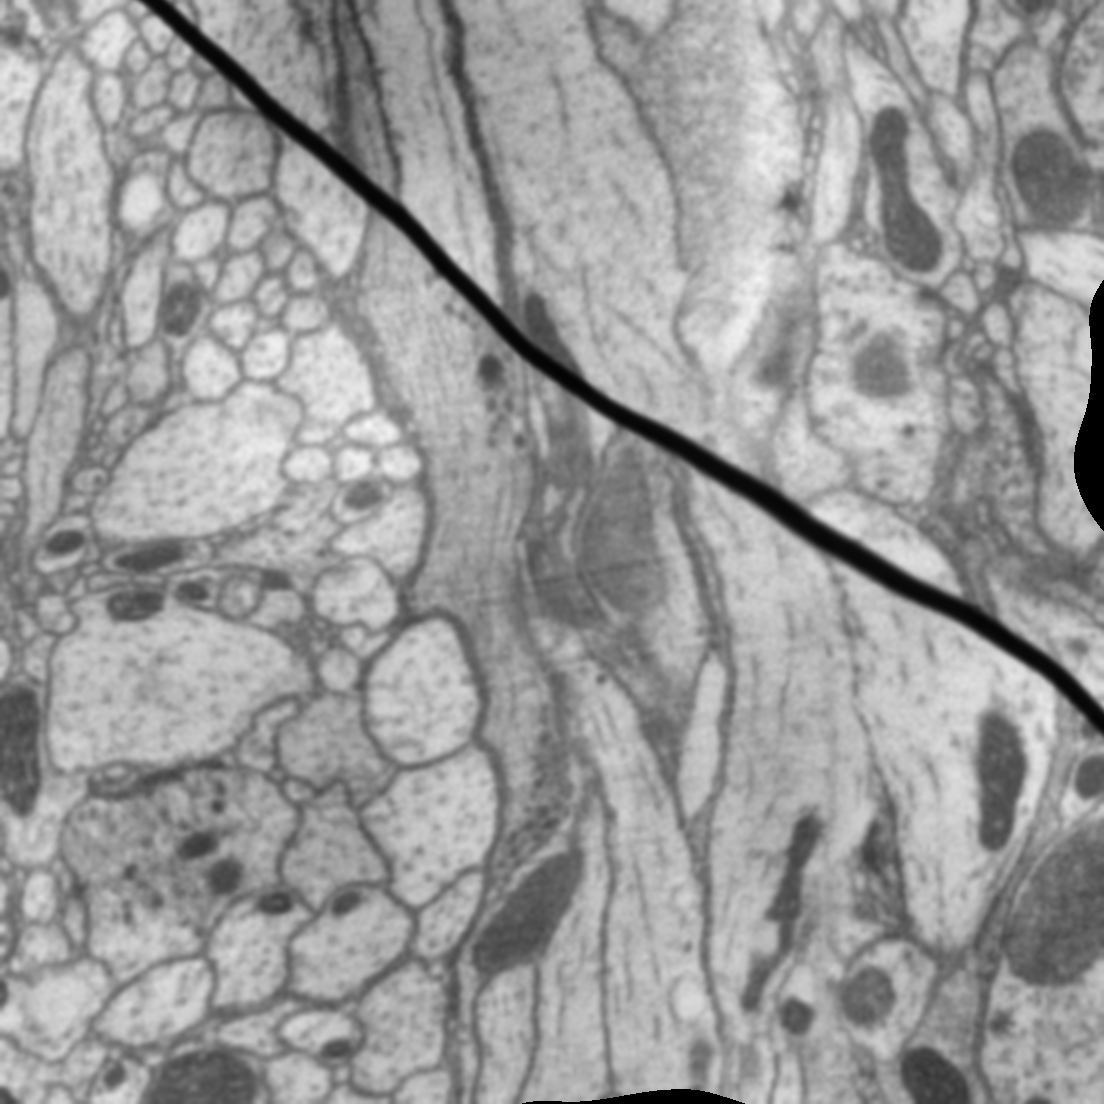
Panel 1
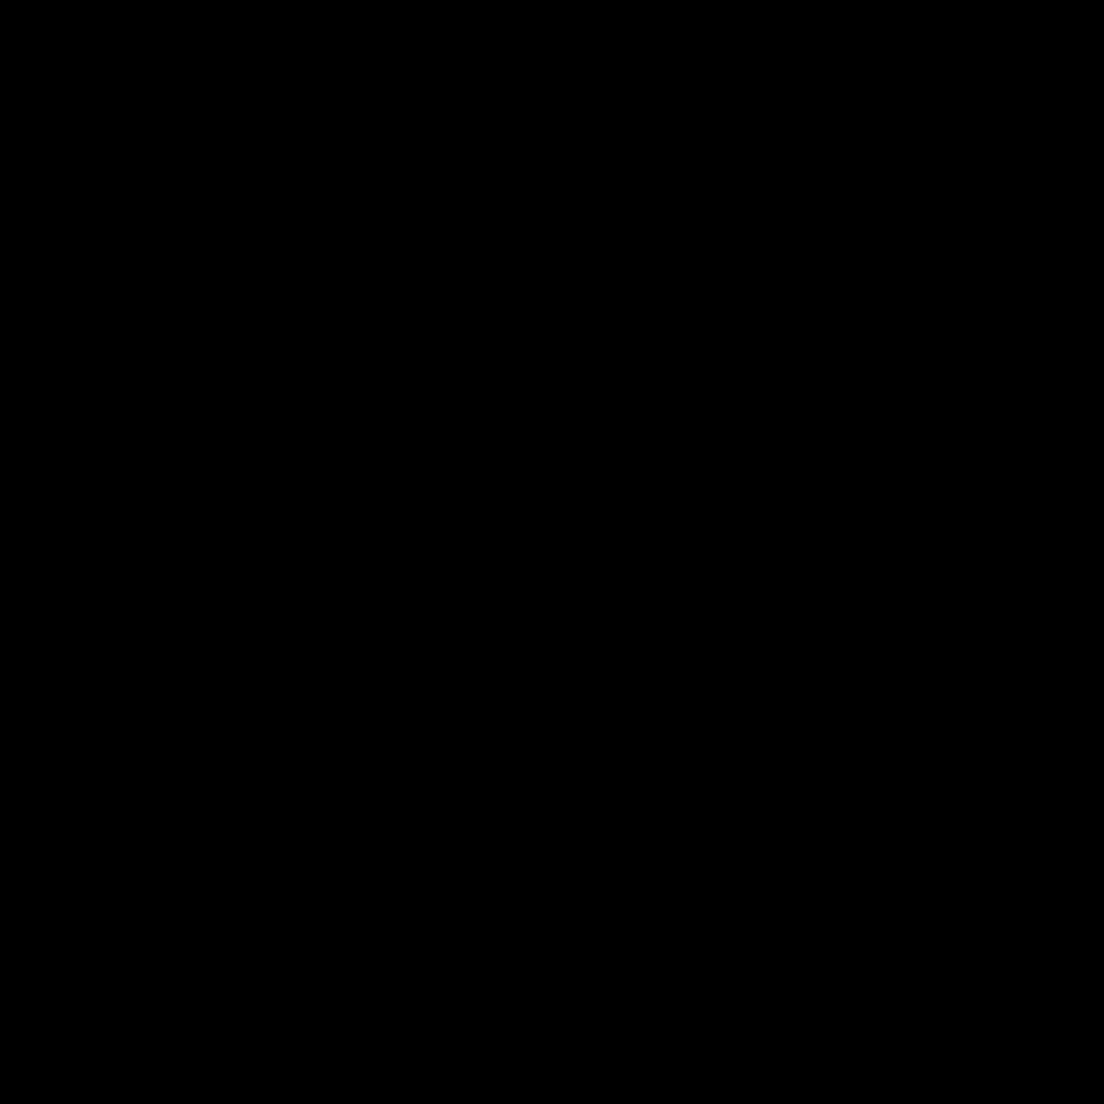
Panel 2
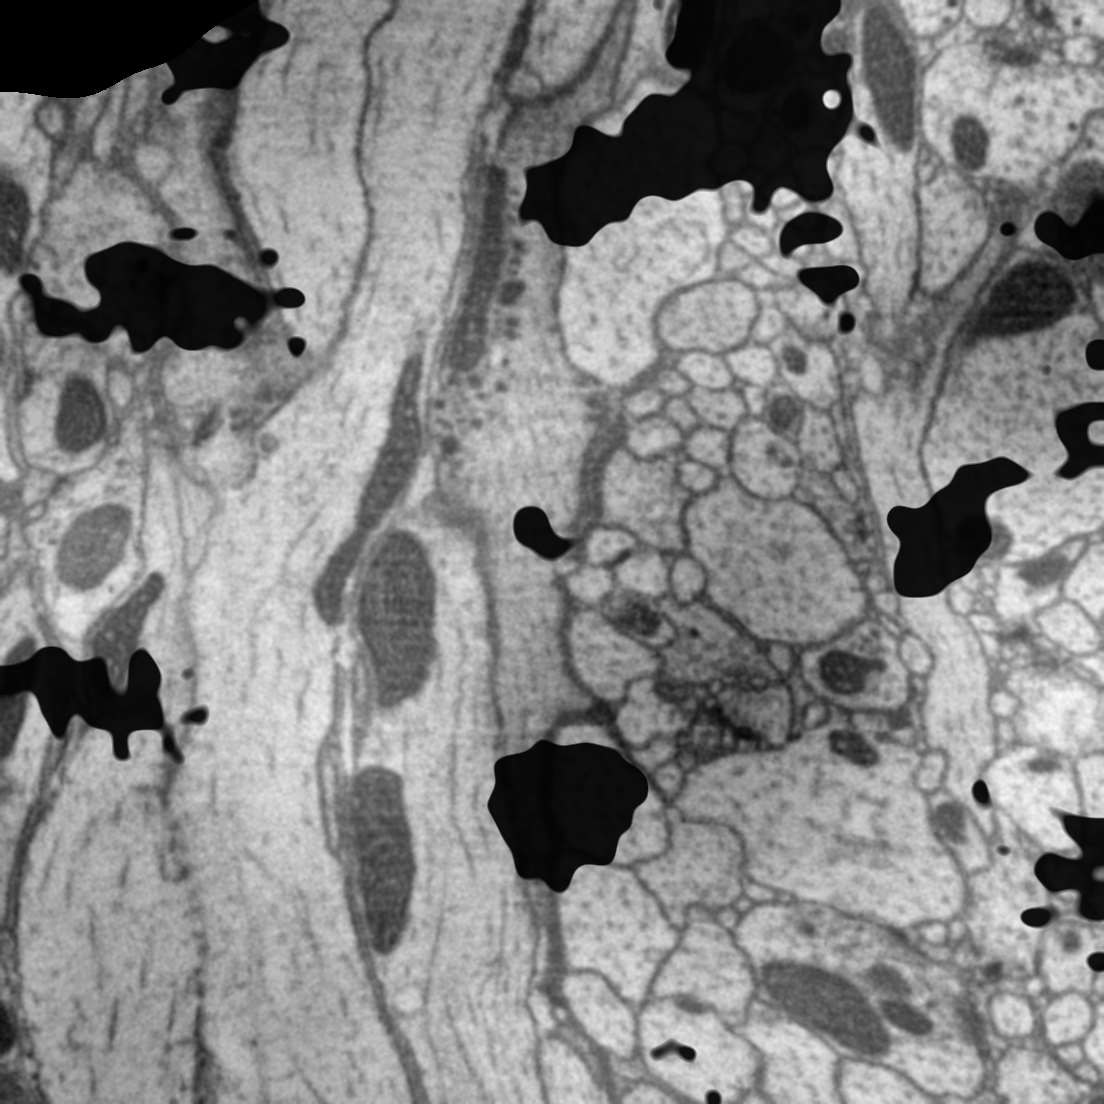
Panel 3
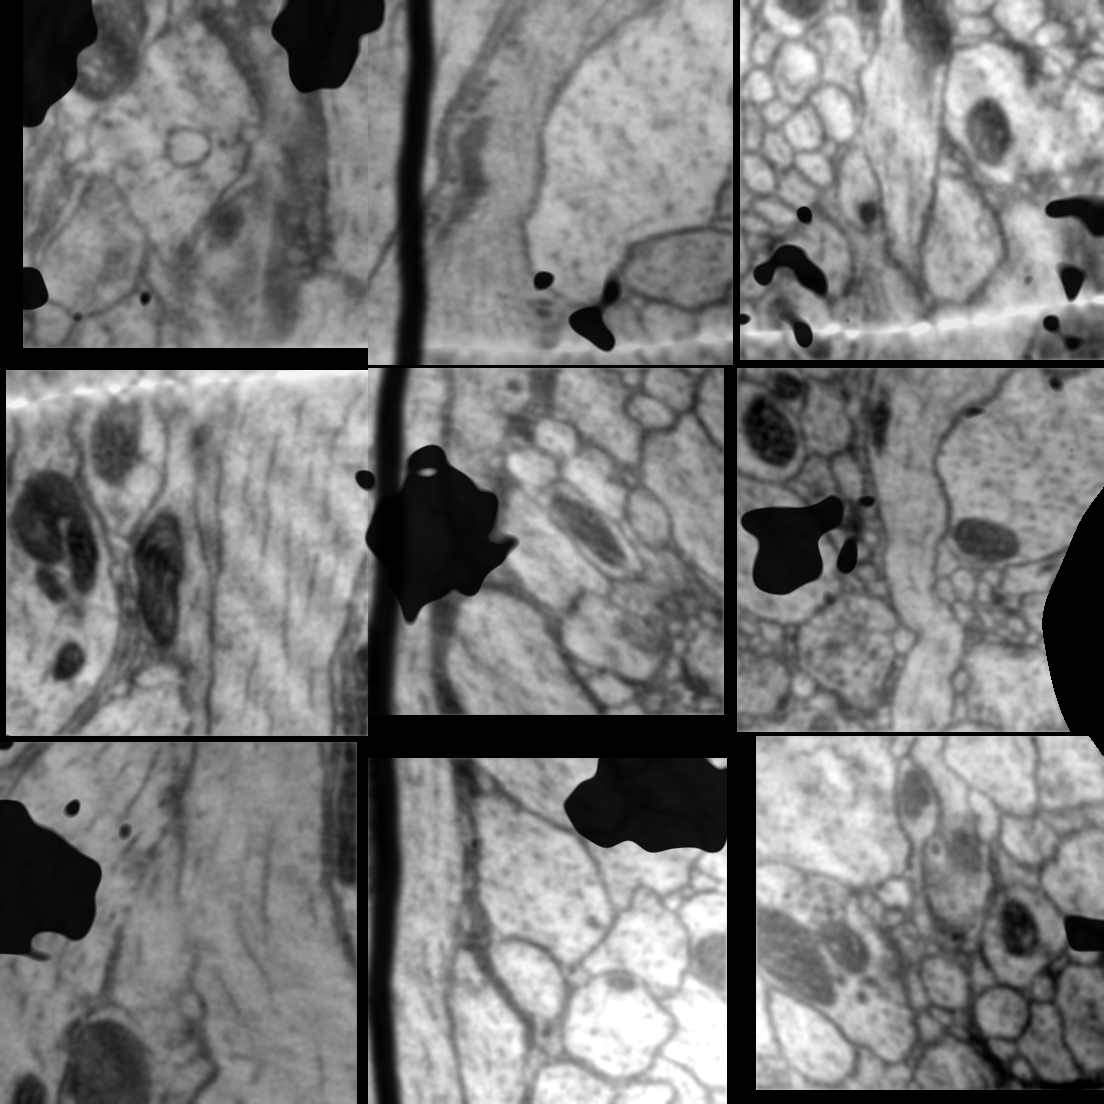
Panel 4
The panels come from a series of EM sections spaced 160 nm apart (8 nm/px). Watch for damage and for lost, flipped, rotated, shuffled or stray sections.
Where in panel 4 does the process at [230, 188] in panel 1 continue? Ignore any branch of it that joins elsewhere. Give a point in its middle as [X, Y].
[695, 269]

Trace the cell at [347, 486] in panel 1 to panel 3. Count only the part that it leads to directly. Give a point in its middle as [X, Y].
[641, 617]

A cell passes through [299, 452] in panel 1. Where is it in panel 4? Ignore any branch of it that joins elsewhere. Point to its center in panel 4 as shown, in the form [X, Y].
[651, 521]

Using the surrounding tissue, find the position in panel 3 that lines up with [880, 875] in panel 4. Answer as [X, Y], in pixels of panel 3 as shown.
[922, 915]

